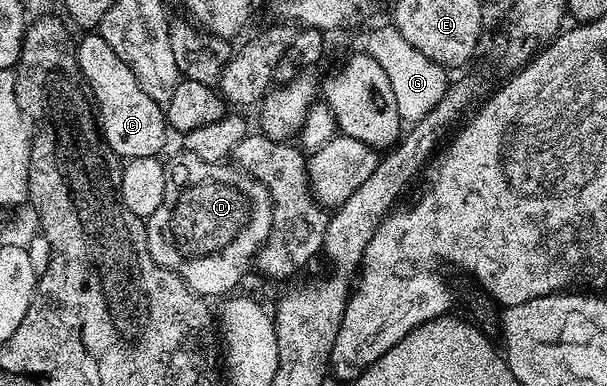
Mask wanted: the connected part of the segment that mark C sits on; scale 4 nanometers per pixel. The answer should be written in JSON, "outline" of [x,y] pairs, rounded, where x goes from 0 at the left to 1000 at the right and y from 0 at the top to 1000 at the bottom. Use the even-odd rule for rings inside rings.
{"outline":[[[163,85],[138,88],[143,91],[137,101],[129,101],[124,142],[160,288],[170,365],[183,386],[185,402],[196,407],[198,399],[198,412],[203,415],[267,402],[269,376],[275,368],[275,347],[278,350],[270,277],[254,264],[239,228],[232,228],[213,166],[206,166],[206,155],[199,155],[199,145],[193,145],[180,114],[173,114]]]}

